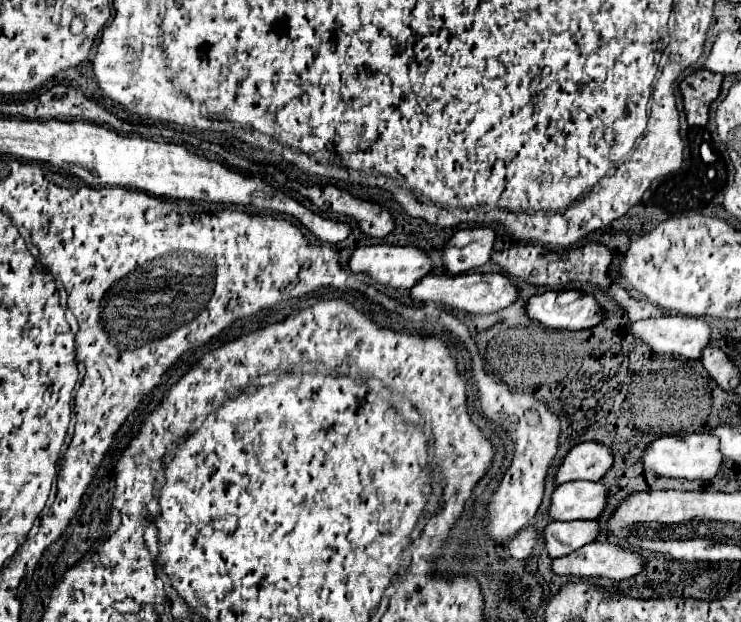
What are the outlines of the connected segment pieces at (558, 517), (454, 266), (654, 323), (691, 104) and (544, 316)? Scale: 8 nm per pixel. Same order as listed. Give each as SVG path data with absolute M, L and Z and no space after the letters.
M570 481L556 487L552 493L550 517L552 521L576 521L596 519L604 513L610 491L604 483Z
M490 227L462 229L448 241L448 247L444 249L444 265L452 275L478 269L490 261L494 243L496 233Z
M666 315L660 319L636 321L634 339L650 345L654 353L672 353L688 359L700 359L702 349L710 343L712 329L696 317Z
M698 69L680 83L684 97L684 111L690 125L704 127L708 123L710 103L718 97L724 75L712 73L708 69Z
M558 291L534 295L526 305L526 315L548 329L568 331L592 329L606 319L604 309L598 305L594 295L580 295L576 301L568 305L558 305L556 297Z

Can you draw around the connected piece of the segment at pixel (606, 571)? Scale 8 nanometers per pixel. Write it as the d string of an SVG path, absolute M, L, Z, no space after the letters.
M594 541L580 547L576 553L554 559L552 569L558 575L576 577L608 577L614 581L630 579L644 569L642 555L622 549L608 541Z

